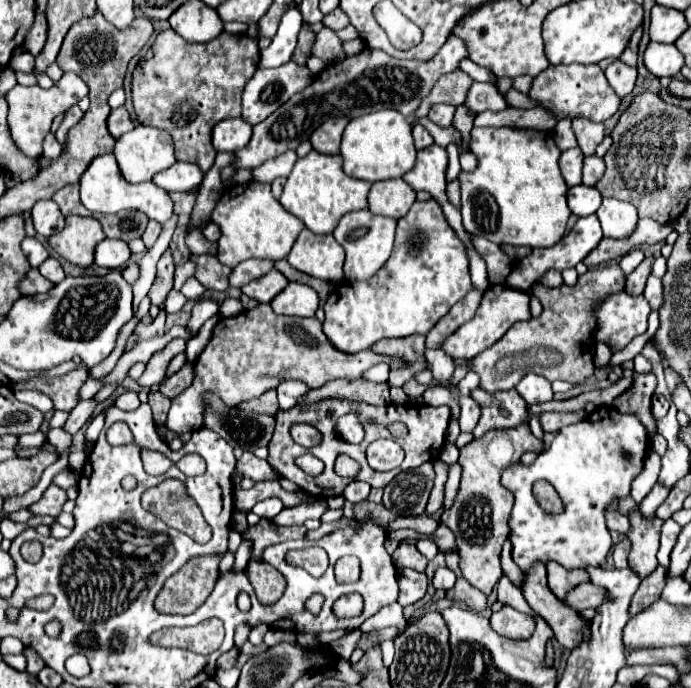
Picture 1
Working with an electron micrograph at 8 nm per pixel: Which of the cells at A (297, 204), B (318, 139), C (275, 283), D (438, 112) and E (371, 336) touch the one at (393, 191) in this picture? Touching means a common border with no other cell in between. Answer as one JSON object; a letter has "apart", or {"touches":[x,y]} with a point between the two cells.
{"A":{"touches":[367,196]},"B":"apart","C":"apart","D":"apart","E":{"touches":[408,211]}}

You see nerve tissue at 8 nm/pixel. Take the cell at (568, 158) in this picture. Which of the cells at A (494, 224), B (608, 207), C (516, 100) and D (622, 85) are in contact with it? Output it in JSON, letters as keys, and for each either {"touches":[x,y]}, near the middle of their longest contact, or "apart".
{"A":{"touches":[560,171]},"B":"apart","C":"apart","D":"apart"}

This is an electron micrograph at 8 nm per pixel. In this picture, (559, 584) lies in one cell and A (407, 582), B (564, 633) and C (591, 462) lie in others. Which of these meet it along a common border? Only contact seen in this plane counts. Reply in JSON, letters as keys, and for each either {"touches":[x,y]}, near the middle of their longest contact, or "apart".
{"A":"apart","B":{"touches":[549,587]},"C":{"touches":[565,567]}}

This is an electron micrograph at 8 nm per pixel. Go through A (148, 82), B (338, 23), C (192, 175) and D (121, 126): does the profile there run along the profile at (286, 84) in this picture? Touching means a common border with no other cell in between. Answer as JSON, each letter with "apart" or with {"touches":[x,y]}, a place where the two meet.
{"A":{"touches":[243,90]},"B":"apart","C":"apart","D":"apart"}

